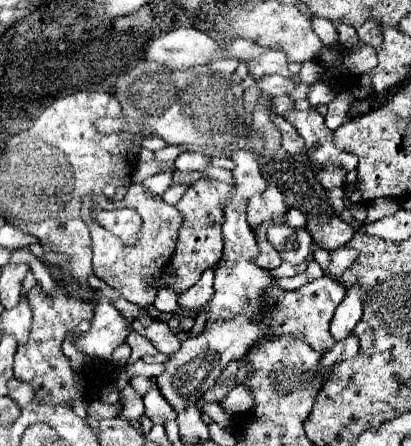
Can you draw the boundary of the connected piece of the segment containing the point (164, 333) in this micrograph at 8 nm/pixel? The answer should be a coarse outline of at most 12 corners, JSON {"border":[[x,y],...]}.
{"border":[[166,322],[134,328],[158,352],[172,354],[184,334],[174,336]]}

